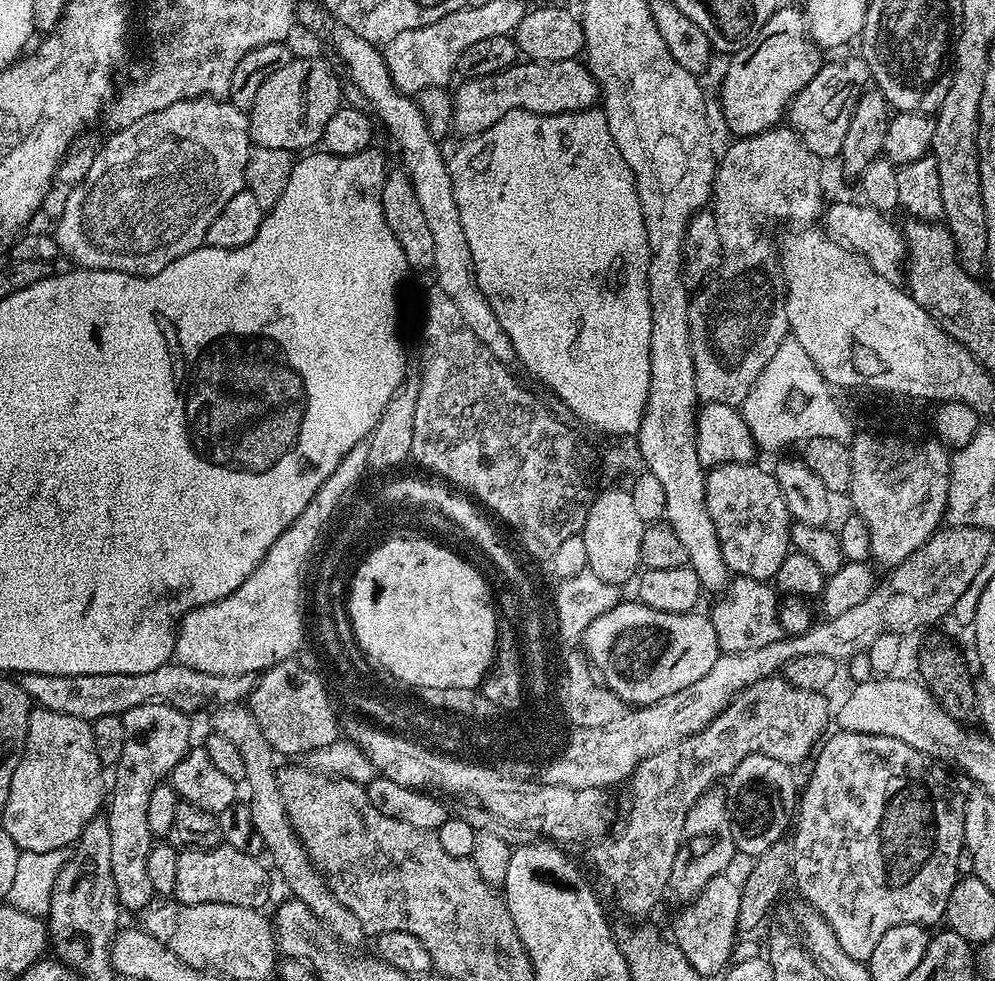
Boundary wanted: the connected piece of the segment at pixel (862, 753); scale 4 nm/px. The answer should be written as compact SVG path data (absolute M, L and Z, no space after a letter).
M839 730L833 733L832 737L829 735L819 745L814 756L816 762L808 778L808 786L805 790L803 787L798 798L798 813L794 822L796 837L791 837L790 840L792 845L791 879L796 880L797 888L812 903L809 905L814 911L822 918L826 918L826 922L830 922L838 938L838 946L842 946L842 950L846 950L850 958L866 962L870 954L874 954L874 946L878 946L882 934L886 934L890 926L902 926L903 924L933 926L932 924L941 923L944 920L946 902L950 902L950 890L954 890L958 879L956 859L959 852L965 849L964 809L961 797L956 797L956 792L952 789L952 780L948 777L949 769L943 763L933 760L931 756L914 750L914 746L906 746L906 742L898 742L898 738L890 738L886 734L862 734Z

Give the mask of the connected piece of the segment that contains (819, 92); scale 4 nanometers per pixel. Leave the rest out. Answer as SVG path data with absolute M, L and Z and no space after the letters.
M863 55L844 56L829 64L828 61L821 63L818 74L814 74L814 78L810 78L810 82L806 82L806 86L802 86L799 94L792 99L786 113L787 123L815 156L839 157L842 142L846 138L846 126L850 126L850 118L860 98L862 86L867 85L869 80L868 63L864 61Z

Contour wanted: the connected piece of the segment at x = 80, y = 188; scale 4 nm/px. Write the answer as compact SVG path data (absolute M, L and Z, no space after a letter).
M199 96L193 100L174 102L174 106L166 106L166 110L146 114L142 118L138 118L138 122L113 131L111 135L108 145L97 151L94 162L90 166L90 174L86 174L84 181L72 189L70 198L66 198L66 210L62 210L60 217L54 221L56 245L59 246L65 257L68 255L76 263L73 265L80 268L125 272L131 276L153 276L158 274L158 270L166 270L166 266L170 266L170 262L201 247L206 238L206 230L210 228L210 222L214 222L214 218L218 218L222 206L226 206L226 202L230 202L230 198L234 198L234 194L245 191L246 158L250 149L254 147L252 140L248 137L248 118L245 109L237 108L227 99Z

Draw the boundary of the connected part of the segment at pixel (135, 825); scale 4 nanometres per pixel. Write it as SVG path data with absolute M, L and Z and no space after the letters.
M143 704L134 706L134 710L124 713L125 746L121 757L114 765L116 777L110 780L110 795L106 800L106 815L110 826L110 870L114 874L114 886L120 899L121 909L140 908L144 910L153 903L154 893L150 886L150 877L146 874L146 858L150 854L154 837L148 825L146 810L150 806L150 794L160 784L171 777L174 766L182 762L188 754L192 740L192 728L188 725L189 713L178 710L169 704Z

